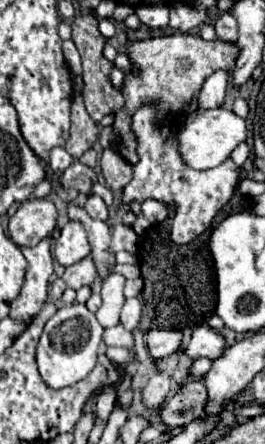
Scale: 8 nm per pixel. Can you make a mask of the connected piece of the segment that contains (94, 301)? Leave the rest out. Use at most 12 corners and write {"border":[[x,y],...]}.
{"border":[[100,278],[92,284],[92,296],[86,308],[96,312],[102,304],[100,300]]}

